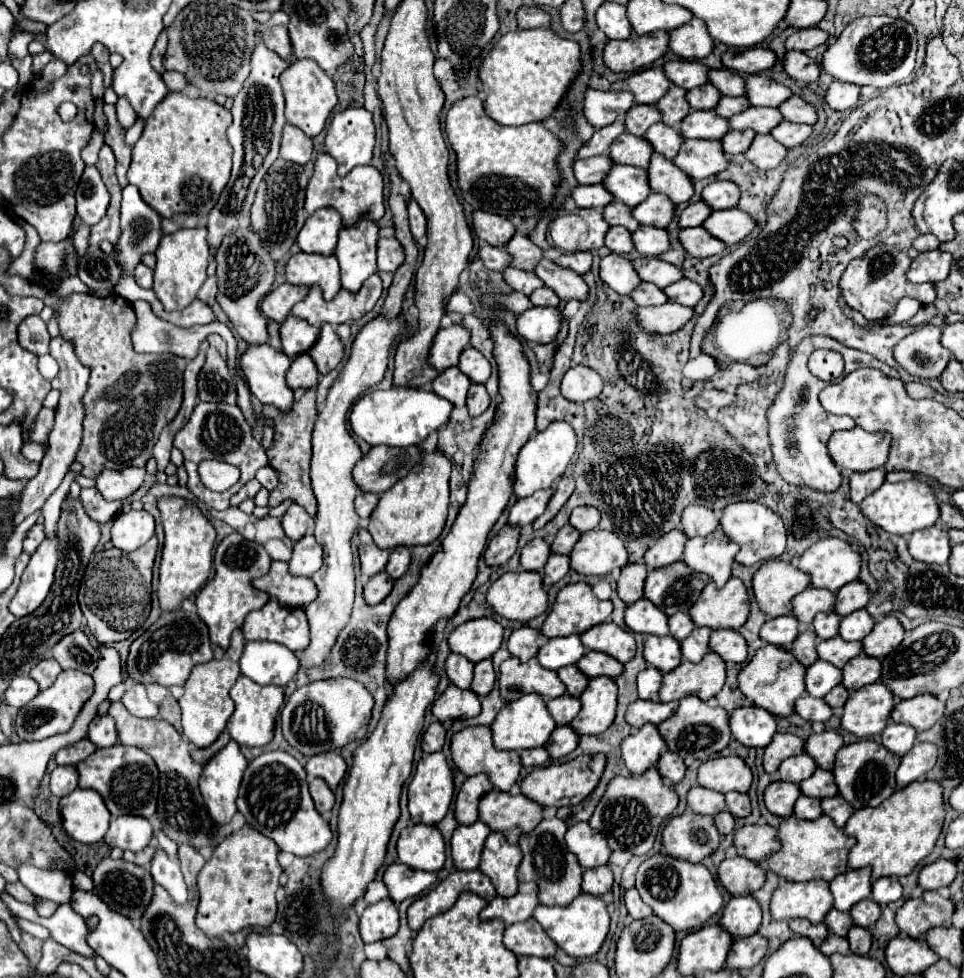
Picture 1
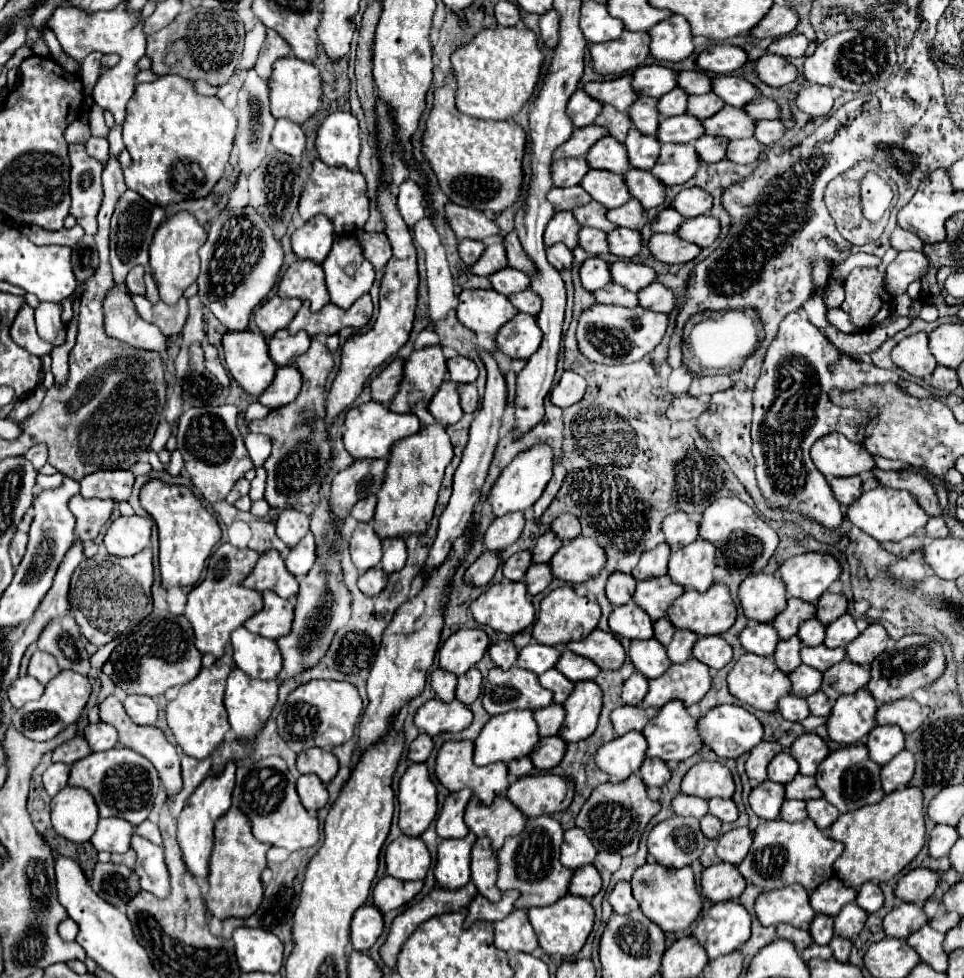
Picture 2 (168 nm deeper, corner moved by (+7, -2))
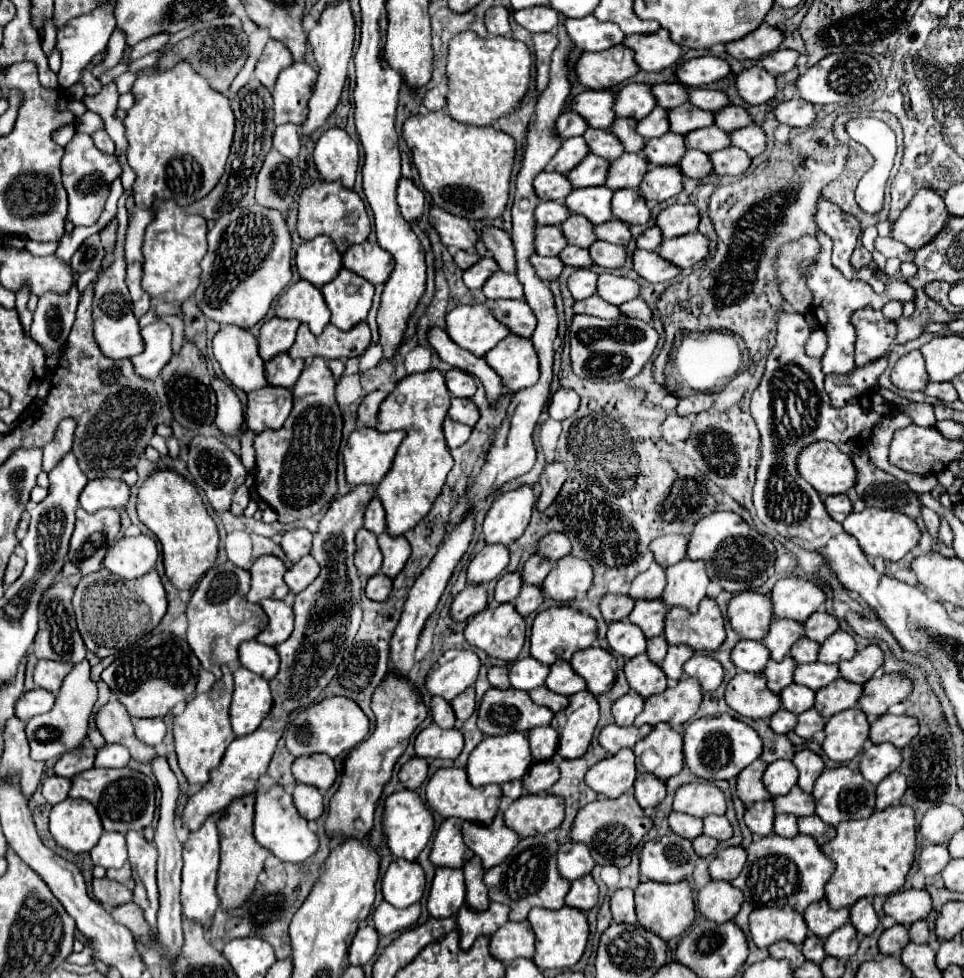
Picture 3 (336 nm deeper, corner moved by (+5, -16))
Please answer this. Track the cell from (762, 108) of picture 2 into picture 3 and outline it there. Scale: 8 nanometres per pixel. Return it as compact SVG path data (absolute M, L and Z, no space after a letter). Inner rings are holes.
M727 104L719 110L713 112L713 118L715 118L715 126L721 128L723 132L733 132L735 128L743 128L747 124L751 124L751 116L741 108L741 106L733 106L733 104Z

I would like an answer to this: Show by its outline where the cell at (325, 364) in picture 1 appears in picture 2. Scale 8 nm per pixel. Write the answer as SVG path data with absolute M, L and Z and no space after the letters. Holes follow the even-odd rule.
M313 338L311 348L297 358L295 366L303 376L303 388L299 396L287 406L273 410L267 418L253 420L249 424L251 432L267 434L273 442L273 452L263 464L267 472L265 500L269 502L271 508L285 508L285 506L301 508L311 504L319 492L323 478L329 472L327 460L331 458L331 444L325 442L323 418L325 418L325 382L329 372L333 370L333 356L319 338Z

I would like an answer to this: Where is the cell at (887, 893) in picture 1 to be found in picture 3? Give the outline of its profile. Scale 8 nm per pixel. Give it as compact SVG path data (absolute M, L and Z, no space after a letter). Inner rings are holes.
M871 898L857 900L857 902L849 908L849 912L851 912L849 920L851 920L851 924L855 926L855 930L857 930L857 934L859 934L861 938L867 936L867 934L871 934L871 932L877 928L877 924L879 924L879 918L877 918L877 914L875 914L875 910L873 910Z

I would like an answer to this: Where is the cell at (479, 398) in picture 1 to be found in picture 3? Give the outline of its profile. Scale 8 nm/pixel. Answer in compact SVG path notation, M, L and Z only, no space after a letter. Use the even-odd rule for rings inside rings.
M453 398L451 408L449 408L449 418L467 426L475 426L479 420L479 410L475 402L469 398Z

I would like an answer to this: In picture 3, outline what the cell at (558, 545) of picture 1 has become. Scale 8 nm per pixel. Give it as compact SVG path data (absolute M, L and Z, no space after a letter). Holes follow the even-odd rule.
M533 554L527 564L521 570L521 578L525 584L533 584L533 586L541 586L545 576L551 572L553 562L551 560L543 560L539 554Z

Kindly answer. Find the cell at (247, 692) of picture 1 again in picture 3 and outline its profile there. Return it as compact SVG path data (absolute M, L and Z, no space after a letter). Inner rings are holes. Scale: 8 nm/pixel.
M239 666L233 670L235 692L231 702L231 724L237 736L251 734L259 728L263 718L269 714L273 700L267 680L255 676L255 672Z

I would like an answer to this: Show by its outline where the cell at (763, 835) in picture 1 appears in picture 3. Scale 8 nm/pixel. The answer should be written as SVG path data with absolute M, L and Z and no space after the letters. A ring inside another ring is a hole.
M731 846L731 848L717 852L713 862L709 864L711 878L731 882L733 878L739 876L741 868L745 866L745 856L747 856L747 852L741 846Z

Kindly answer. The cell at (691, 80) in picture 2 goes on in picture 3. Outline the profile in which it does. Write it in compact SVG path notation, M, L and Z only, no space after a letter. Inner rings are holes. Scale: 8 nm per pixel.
M677 82L675 84L655 84L651 86L651 92L657 100L657 106L661 108L675 108L687 102L687 88Z

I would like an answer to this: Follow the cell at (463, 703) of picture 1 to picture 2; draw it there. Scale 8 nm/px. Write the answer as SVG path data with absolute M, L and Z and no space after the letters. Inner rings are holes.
M439 698L427 700L415 714L415 726L421 732L437 736L441 732L459 732L473 722L469 706L459 700L443 702Z

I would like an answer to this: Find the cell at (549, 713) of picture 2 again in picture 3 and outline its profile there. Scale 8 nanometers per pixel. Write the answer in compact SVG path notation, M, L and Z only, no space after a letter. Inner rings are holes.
M539 726L535 730L529 730L529 748L535 762L551 760L551 756L557 750L557 732L551 726Z

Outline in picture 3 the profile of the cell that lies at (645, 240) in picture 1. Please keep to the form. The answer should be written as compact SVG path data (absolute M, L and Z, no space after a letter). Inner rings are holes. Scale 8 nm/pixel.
M595 240L589 246L589 254L591 254L593 264L603 266L603 268L619 268L625 262L625 248L623 246L607 244L601 240Z

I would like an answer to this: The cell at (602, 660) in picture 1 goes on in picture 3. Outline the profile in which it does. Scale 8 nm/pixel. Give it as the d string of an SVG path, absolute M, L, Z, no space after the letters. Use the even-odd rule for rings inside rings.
M555 660L549 666L549 676L545 680L545 686L551 692L565 694L565 696L573 696L575 692L581 692L587 688L587 684L583 684L583 678L575 674L571 664L565 660Z

